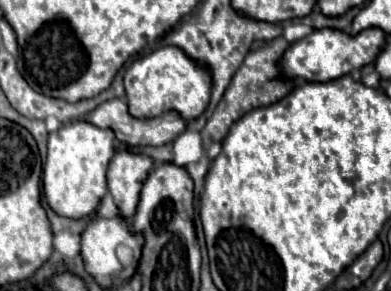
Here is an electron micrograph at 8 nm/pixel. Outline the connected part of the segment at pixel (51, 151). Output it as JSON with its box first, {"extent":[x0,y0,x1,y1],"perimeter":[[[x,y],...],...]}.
{"extent":[44,120,114,220],"perimeter":[[[72,120],[60,126],[48,138],[48,160],[44,166],[44,198],[48,206],[64,218],[80,220],[92,214],[104,194],[106,188],[106,168],[114,156],[114,134],[110,130],[94,128],[88,122]]]}

